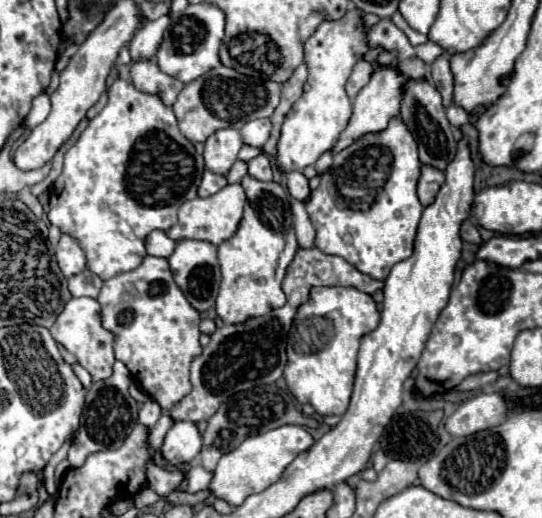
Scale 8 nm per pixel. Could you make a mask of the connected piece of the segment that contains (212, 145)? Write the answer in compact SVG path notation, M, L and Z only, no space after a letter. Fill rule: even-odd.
M221 129L213 133L205 141L205 169L217 173L217 175L227 175L231 165L237 161L237 153L241 149L243 141L237 129Z

